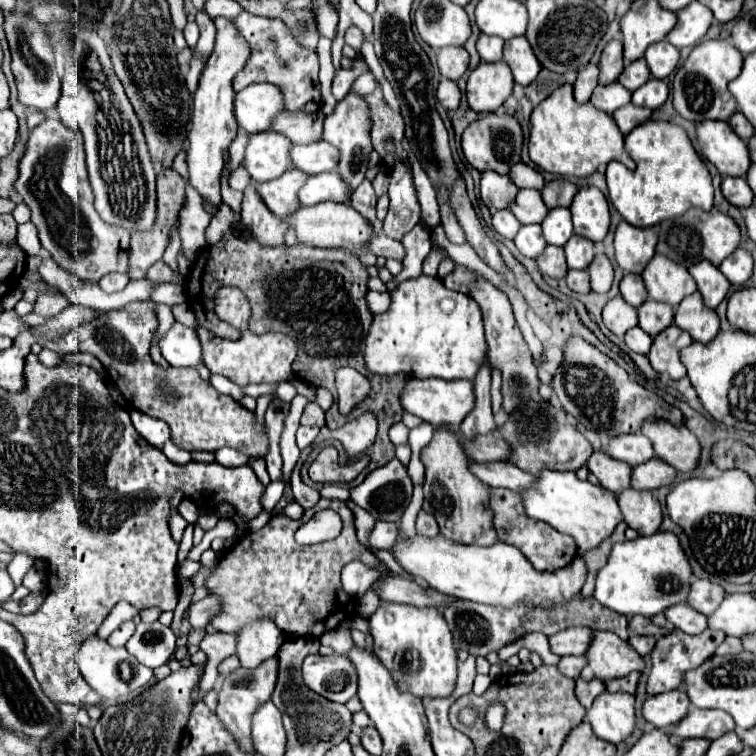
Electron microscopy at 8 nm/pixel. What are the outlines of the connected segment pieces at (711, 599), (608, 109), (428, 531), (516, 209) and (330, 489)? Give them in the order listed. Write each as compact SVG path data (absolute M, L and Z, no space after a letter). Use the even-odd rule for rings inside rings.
M694 580L692 582L692 592L688 596L688 604L692 608L696 608L698 612L710 616L718 606L720 602L724 600L726 592L720 584L712 582L712 580Z
M612 82L612 84L608 84L608 86L598 86L598 88L592 92L590 102L592 102L598 110L602 110L602 112L606 112L606 114L614 114L614 110L618 110L618 108L622 108L624 104L630 102L630 92L628 92L624 86L620 86L618 82Z
M420 510L418 520L416 520L416 530L418 530L420 536L430 536L430 538L434 538L434 536L438 534L438 524L436 524L436 520L434 520L432 514Z
M520 190L514 204L510 206L510 212L518 218L520 224L534 224L544 220L544 216L548 214L548 208L540 200L540 192Z
M328 484L328 486L324 486L324 488L320 490L320 494L322 494L322 498L348 500L348 490L346 490L346 496L344 496L344 490L346 490L346 488L342 488L342 486L338 486L338 484Z

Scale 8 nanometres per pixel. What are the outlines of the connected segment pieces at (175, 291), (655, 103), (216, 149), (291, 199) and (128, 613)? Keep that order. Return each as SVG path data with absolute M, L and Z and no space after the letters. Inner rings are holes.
M160 284L152 290L152 300L158 300L158 302L166 302L170 306L174 304L180 304L186 300L184 296L184 288L178 286L178 284Z
M650 78L644 86L632 92L632 104L646 106L646 108L660 108L668 98L668 84L658 78Z
M216 18L214 24L218 28L214 52L210 54L200 74L200 84L194 96L192 130L188 134L188 170L190 170L190 184L198 190L198 194L204 196L208 202L218 204L222 202L220 198L220 172L224 168L222 152L230 148L230 142L238 132L238 122L234 116L236 92L232 88L232 80L246 66L250 56L250 46L236 30L232 20Z
M292 170L286 172L284 176L272 180L272 182L264 182L258 184L258 192L262 196L262 200L266 202L266 206L276 214L276 216L290 216L300 208L300 200L298 200L298 190L304 186L304 182L308 180L308 174L302 170Z
M118 602L118 604L112 608L112 612L106 616L106 620L102 622L102 626L98 628L98 636L108 638L124 620L130 620L130 618L134 618L136 614L138 614L138 608L136 608L136 606L132 606L132 604L128 604L128 602Z

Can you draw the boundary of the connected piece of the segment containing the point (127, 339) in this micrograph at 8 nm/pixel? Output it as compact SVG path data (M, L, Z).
M130 302L124 308L106 312L96 320L82 324L68 334L52 340L52 350L88 352L96 356L106 368L112 384L124 394L126 402L136 410L162 418L170 426L171 440L182 450L216 452L218 448L230 446L252 458L262 458L268 452L268 434L256 432L254 412L244 410L234 398L216 392L208 386L194 368L162 368L152 362L148 348L158 328L154 308L144 302Z

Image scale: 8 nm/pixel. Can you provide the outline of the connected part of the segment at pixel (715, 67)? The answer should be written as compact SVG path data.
M704 40L688 56L688 60L676 70L672 82L674 110L692 122L724 120L736 112L736 100L728 92L728 82L734 80L742 70L742 54L728 40Z

